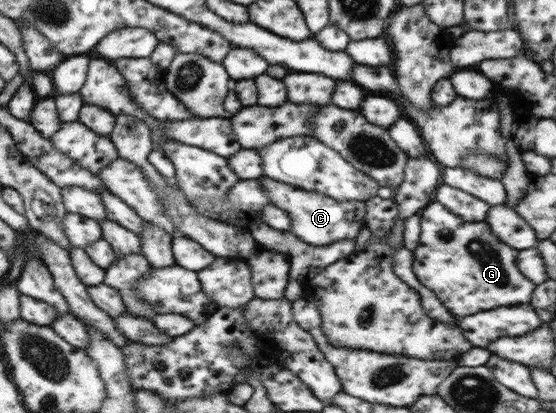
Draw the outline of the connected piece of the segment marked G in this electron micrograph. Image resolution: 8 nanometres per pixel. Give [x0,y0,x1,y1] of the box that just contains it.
[413,201,537,319]

